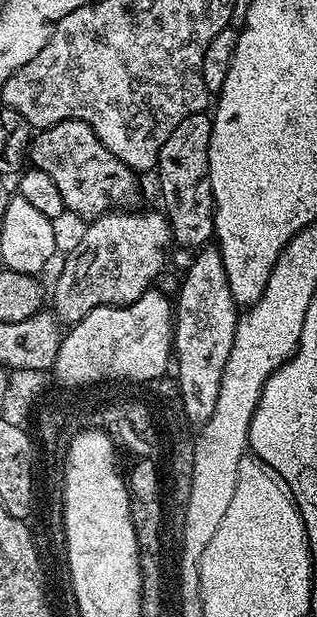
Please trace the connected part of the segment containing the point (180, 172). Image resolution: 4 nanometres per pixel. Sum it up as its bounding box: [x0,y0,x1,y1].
[158,111,214,249]

